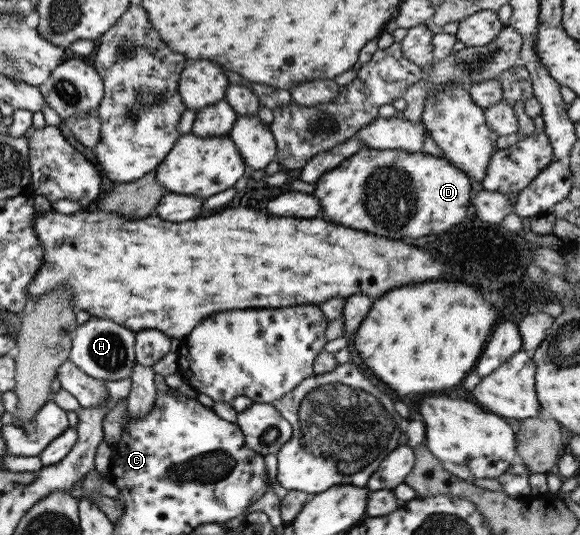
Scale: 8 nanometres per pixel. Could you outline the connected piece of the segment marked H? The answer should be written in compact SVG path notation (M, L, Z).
M91 317L74 330L72 347L68 359L74 362L85 374L104 381L117 381L129 378L136 365L136 332L111 320Z

